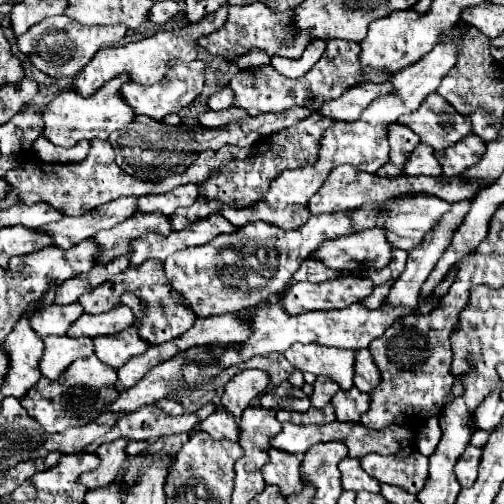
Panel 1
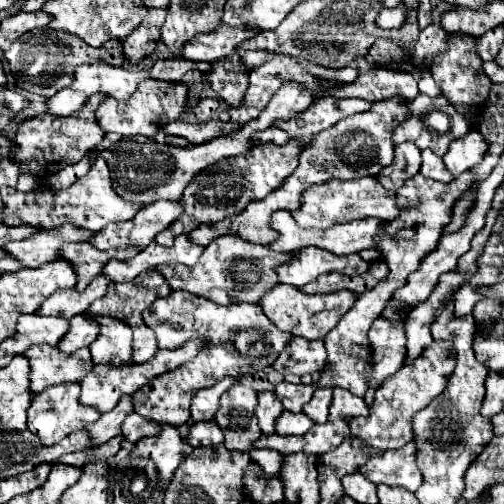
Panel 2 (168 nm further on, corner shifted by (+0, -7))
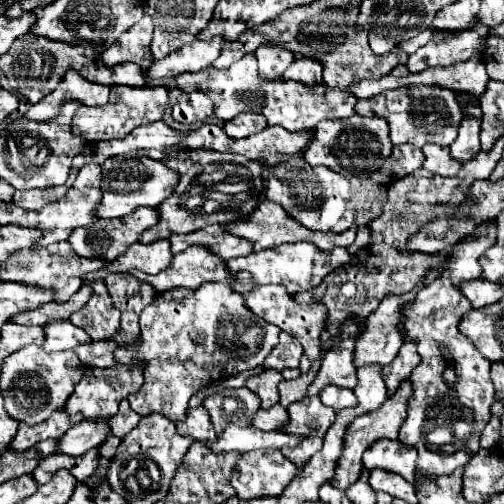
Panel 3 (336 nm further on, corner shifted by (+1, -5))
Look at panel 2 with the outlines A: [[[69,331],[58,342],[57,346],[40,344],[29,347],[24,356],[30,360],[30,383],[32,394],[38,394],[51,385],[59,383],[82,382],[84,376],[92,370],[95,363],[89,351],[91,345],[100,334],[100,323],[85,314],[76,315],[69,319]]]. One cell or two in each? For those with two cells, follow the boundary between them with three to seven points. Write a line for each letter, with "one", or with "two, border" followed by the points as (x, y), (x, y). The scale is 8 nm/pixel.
A: two, border (56, 346), (68, 353), (77, 348), (88, 348)

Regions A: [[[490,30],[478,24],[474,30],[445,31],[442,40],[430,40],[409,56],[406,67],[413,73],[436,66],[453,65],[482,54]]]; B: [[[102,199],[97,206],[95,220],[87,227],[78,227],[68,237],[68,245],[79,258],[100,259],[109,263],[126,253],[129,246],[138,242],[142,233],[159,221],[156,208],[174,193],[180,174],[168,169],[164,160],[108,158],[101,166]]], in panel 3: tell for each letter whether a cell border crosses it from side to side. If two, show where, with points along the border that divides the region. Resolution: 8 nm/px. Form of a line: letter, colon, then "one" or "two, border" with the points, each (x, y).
A: one
B: two, border (155, 208), (153, 206), (138, 206), (132, 212), (123, 216), (98, 218)

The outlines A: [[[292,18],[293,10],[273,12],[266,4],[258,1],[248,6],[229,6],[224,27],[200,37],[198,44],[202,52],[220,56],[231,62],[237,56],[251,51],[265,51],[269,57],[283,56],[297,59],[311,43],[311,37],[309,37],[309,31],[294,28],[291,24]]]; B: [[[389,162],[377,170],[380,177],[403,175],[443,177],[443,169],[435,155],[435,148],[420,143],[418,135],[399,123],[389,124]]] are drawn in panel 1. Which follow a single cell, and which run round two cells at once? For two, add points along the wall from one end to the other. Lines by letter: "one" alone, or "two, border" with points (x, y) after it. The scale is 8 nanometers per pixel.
A: one
B: two, border (419, 142), (404, 161), (403, 170), (405, 174)

